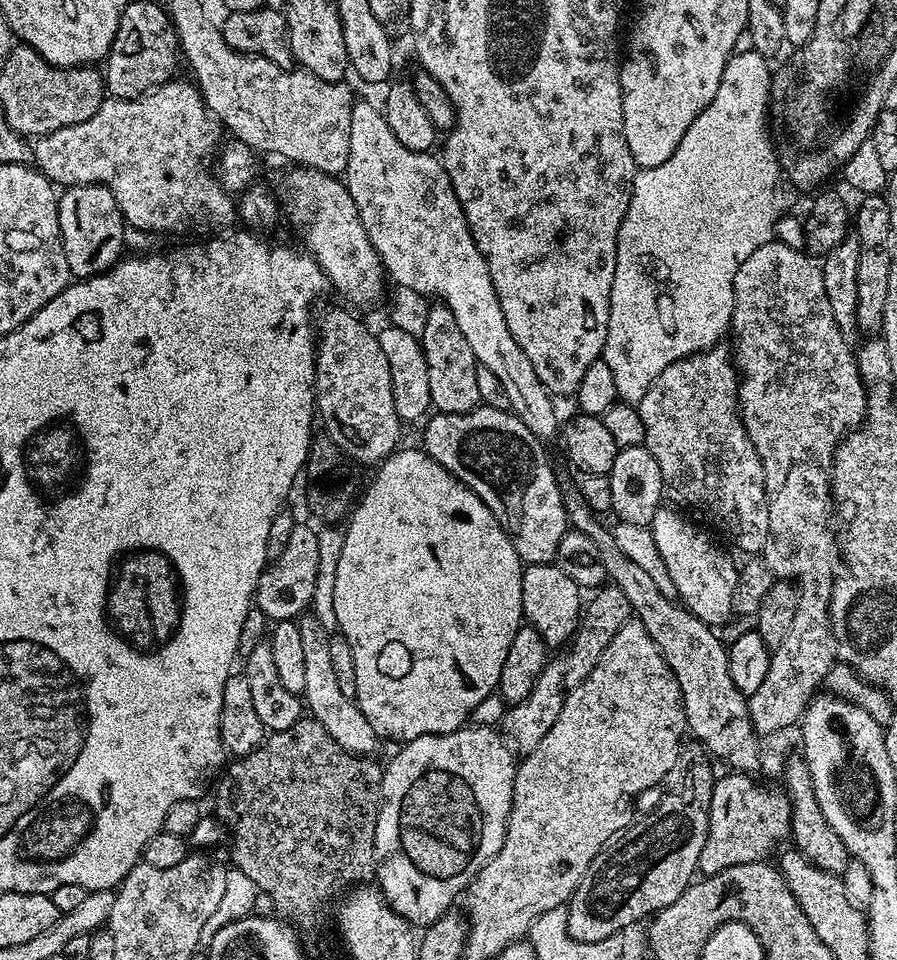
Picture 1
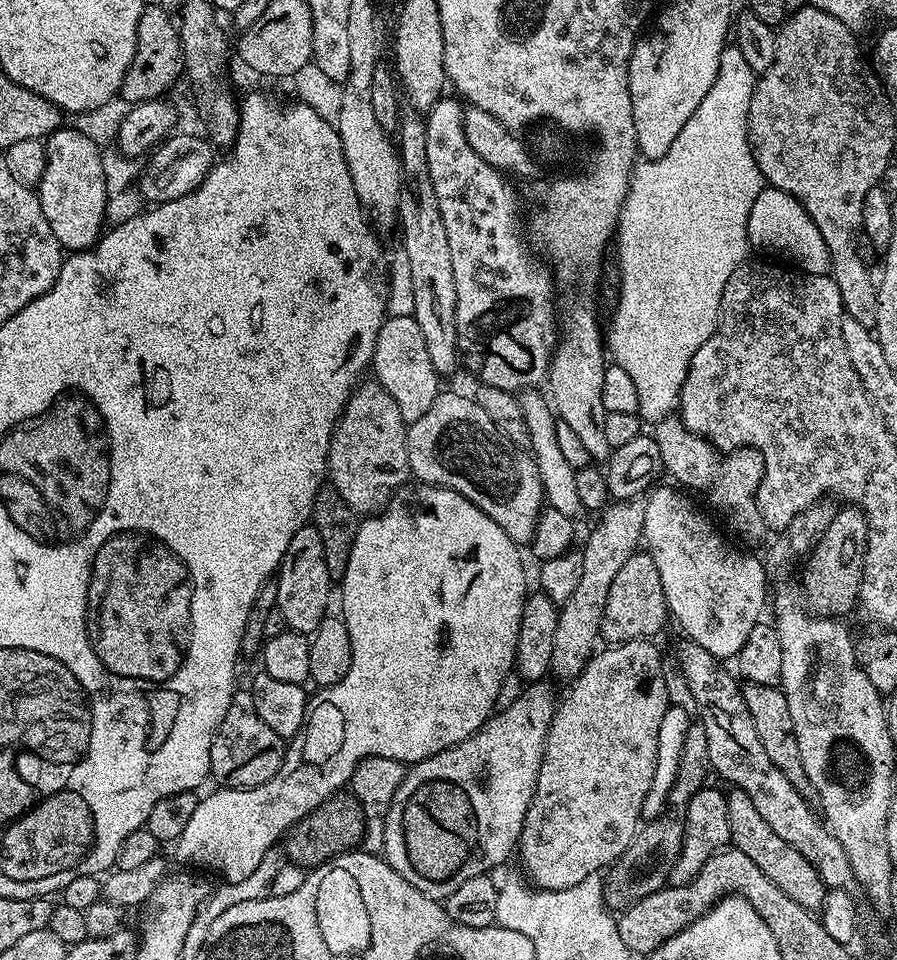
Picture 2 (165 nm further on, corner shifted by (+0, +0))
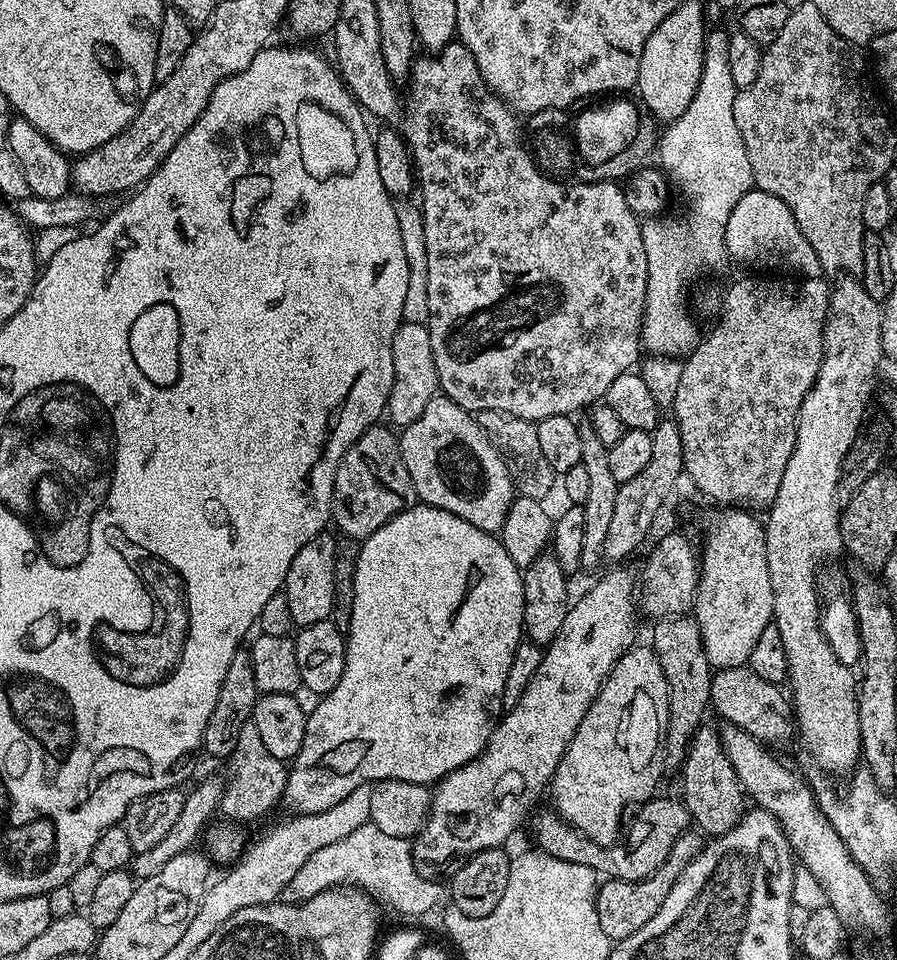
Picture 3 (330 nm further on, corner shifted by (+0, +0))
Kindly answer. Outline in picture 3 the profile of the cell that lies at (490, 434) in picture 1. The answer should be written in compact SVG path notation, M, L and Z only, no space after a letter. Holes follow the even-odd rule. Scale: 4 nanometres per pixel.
M437 394L422 410L422 418L403 428L398 439L402 462L406 462L416 495L423 503L450 510L478 530L499 533L514 499L512 479L502 454L486 438L473 413Z

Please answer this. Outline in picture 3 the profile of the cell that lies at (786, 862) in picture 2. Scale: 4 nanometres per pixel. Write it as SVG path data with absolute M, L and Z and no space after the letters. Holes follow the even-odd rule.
M700 727L688 744L688 753L678 769L679 795L692 815L692 824L701 833L715 838L725 836L744 817L746 796L740 787L740 779L734 774L734 766L730 766L730 758L726 758L726 750L720 745L719 731L708 727Z

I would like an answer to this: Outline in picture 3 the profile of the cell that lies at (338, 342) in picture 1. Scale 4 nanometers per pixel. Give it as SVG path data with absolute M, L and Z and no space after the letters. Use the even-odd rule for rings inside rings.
M380 427L368 428L348 447L334 474L330 520L353 542L363 542L367 536L374 534L374 530L390 522L390 518L405 508L411 508L418 500L406 462L402 462L397 433L391 427Z

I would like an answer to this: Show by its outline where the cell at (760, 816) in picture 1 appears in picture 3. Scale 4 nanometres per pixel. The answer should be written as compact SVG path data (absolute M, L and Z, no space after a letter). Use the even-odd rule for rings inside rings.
M657 794L652 799L644 801L635 809L636 817L633 818L632 825L630 825L631 820L627 825L623 839L607 847L594 843L590 838L576 831L571 824L564 821L559 812L537 811L530 820L532 836L536 839L535 847L554 858L562 858L562 862L590 866L590 870L603 874L609 880L626 882L645 880L647 876L654 874L654 870L658 870L658 866L662 866L662 862L666 862L674 842L682 833L689 831L692 824L692 815L688 813L688 807L684 805L683 799L675 799L671 800L668 796Z

